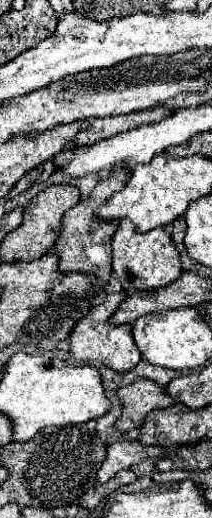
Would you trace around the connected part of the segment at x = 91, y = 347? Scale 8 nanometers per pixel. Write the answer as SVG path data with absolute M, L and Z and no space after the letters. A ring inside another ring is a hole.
M111 293L107 295L107 299L97 305L95 309L91 309L71 331L69 335L69 353L75 361L83 361L83 363L89 363L89 361L99 361L101 365L117 371L117 373L125 373L129 369L133 369L139 361L141 361L141 355L139 355L139 349L131 337L131 325L119 325L119 327L113 327L107 323L107 319L113 315L113 311L119 307L119 303L125 299L125 293Z

